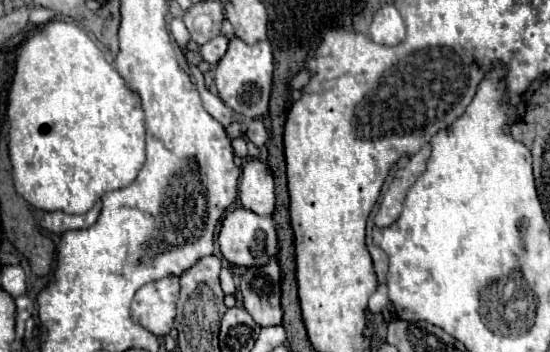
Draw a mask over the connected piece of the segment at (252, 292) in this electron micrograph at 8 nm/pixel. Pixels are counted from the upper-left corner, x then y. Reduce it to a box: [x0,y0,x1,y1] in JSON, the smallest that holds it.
[240,259,282,327]

